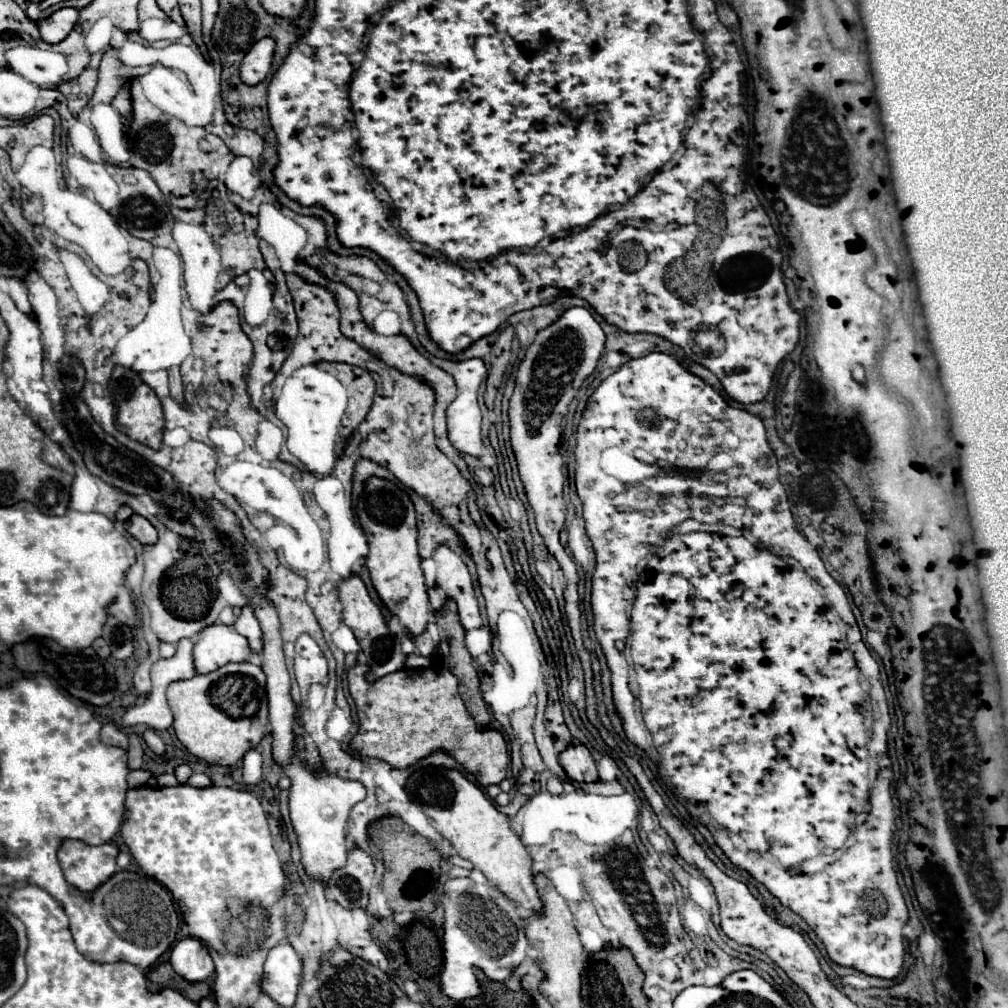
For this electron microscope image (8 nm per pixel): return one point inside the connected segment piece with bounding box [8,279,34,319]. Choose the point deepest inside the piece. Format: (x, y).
(19, 295)

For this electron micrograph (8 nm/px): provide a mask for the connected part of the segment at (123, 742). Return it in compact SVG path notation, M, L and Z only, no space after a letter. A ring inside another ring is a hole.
M108 723L108 725L104 725L102 727L102 731L100 731L100 739L102 739L102 743L108 743L108 745L119 746L121 748L128 748L128 736L124 731L116 727L114 723Z

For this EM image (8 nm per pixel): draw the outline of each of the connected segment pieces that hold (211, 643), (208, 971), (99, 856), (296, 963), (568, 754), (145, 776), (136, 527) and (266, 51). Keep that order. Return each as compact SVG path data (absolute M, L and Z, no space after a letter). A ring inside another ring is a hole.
M220 623L206 627L194 645L194 665L198 673L210 673L226 663L242 663L250 659L248 641L236 633L234 627Z
M192 937L182 939L172 947L170 963L186 981L206 981L214 973L214 963L206 945Z
M66 839L58 849L58 861L62 867L64 879L68 881L68 885L72 885L74 889L78 889L82 893L96 891L102 883L106 883L118 871L116 855L118 855L118 847L112 843L92 847L92 845L86 845L82 841L76 841L76 839Z
M282 941L268 951L262 977L262 993L282 1007L292 1007L298 993L302 963L290 943Z
M572 745L560 753L560 765L564 767L570 781L598 781L598 769L584 745Z
M130 771L128 773L128 785L130 787L142 787L150 779L148 771Z
M132 515L126 523L124 523L124 529L134 537L138 539L142 545L154 545L156 543L156 529L152 527L152 523L140 515Z
M260 39L248 55L244 55L242 65L240 65L240 79L246 85L258 85L266 79L272 63L272 53L274 53L274 43L272 39Z

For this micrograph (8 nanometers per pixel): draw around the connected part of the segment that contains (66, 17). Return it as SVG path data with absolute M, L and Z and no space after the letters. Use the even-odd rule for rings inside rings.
M72 7L60 9L56 13L52 13L48 19L38 21L40 27L40 35L46 43L60 43L68 37L68 33L74 29L78 19L78 11Z

